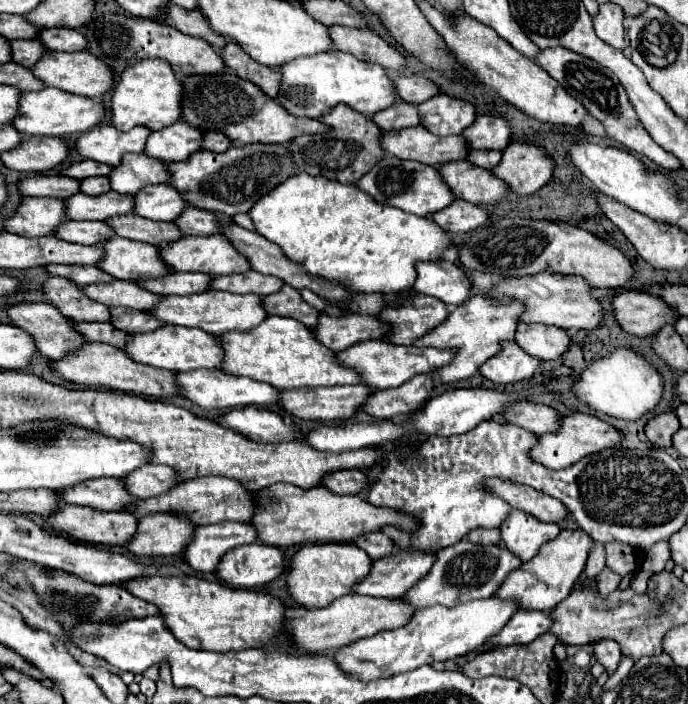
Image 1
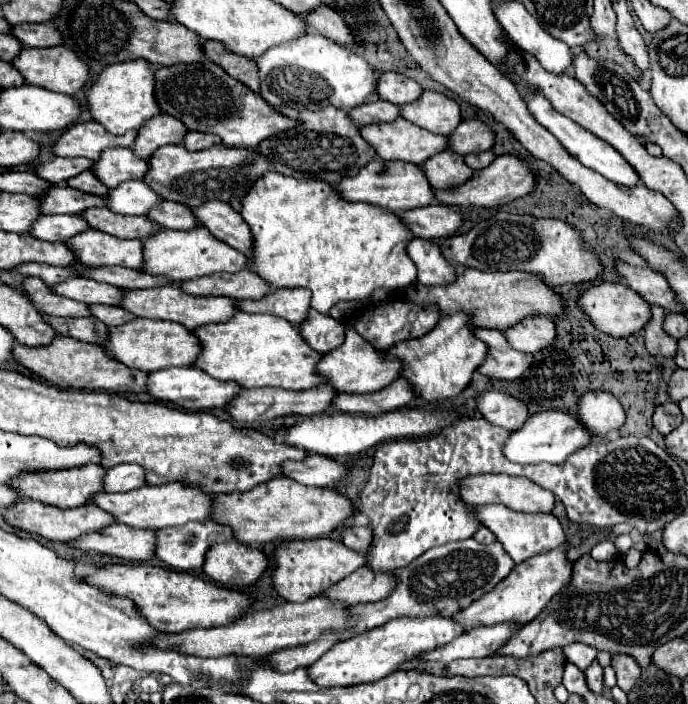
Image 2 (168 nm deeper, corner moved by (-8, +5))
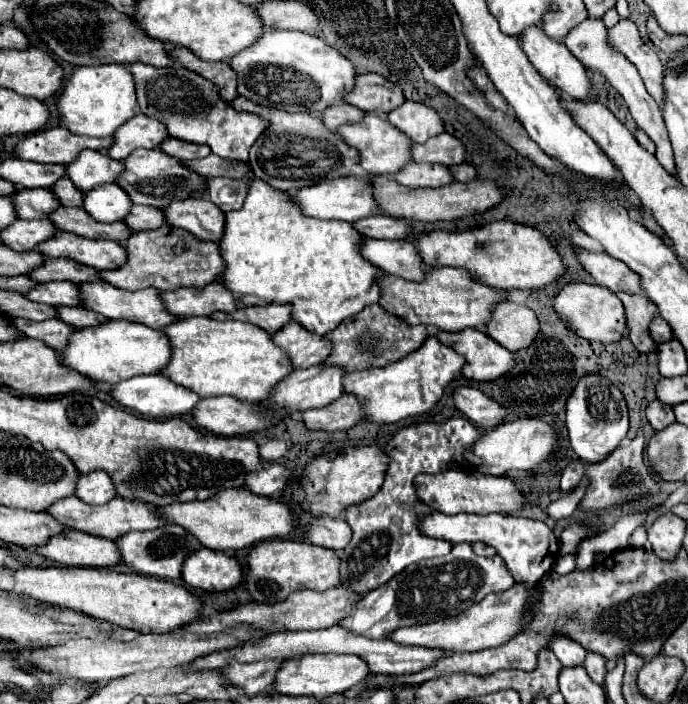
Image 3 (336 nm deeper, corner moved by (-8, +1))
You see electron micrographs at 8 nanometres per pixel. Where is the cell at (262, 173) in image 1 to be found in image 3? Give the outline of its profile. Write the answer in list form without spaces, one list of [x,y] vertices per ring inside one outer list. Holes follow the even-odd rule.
[[[153,148],[153,150],[133,150],[125,158],[125,172],[121,172],[121,180],[117,184],[131,196],[133,204],[145,204],[145,206],[155,206],[155,208],[165,208],[173,200],[185,200],[189,198],[191,192],[197,190],[207,190],[207,178],[201,178],[187,168],[181,166],[181,160],[167,156],[165,152]]]

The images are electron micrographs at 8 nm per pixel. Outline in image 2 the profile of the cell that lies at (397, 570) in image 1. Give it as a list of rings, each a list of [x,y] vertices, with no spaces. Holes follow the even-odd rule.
[[[361,566],[345,580],[325,590],[323,596],[355,606],[359,602],[383,600],[393,588],[397,588],[397,572],[369,572],[369,568]]]

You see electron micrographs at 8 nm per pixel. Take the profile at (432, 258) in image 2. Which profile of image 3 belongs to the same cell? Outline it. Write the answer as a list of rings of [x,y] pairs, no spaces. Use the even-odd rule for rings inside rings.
[[[365,238],[361,248],[361,256],[385,270],[389,274],[401,276],[405,280],[423,280],[425,270],[423,262],[409,240],[369,240]]]

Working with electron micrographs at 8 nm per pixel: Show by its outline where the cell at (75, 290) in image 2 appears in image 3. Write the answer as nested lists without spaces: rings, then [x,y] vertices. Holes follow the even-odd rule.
[[[45,282],[37,284],[31,292],[25,294],[33,302],[43,302],[49,306],[79,306],[81,294],[73,282]]]

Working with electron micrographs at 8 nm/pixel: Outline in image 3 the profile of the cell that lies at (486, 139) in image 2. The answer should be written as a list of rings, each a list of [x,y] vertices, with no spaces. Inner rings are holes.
[[[447,132],[433,136],[425,144],[411,146],[411,160],[413,162],[431,162],[431,164],[453,166],[453,164],[461,164],[463,156],[465,156],[463,144]]]

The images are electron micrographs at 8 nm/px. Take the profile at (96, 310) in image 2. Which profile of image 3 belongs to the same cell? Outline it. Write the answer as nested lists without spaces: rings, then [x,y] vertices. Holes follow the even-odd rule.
[[[59,306],[57,318],[73,328],[87,328],[87,326],[95,326],[95,324],[101,324],[107,320],[101,314],[95,314],[81,306]]]

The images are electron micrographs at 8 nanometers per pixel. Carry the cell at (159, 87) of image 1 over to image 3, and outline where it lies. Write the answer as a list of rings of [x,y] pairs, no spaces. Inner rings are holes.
[[[107,64],[97,68],[75,68],[65,80],[61,96],[55,102],[57,114],[65,128],[77,136],[113,136],[113,132],[137,114],[137,98],[133,76],[123,64]]]

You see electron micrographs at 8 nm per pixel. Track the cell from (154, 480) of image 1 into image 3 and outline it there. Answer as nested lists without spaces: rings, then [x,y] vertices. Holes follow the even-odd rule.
[[[89,472],[77,478],[75,496],[85,504],[105,504],[115,498],[115,488],[105,472]]]

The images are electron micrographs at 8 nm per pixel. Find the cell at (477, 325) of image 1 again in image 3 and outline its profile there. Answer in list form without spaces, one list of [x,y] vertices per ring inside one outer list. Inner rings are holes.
[[[429,336],[423,346],[403,360],[385,368],[367,368],[343,376],[343,392],[359,398],[367,422],[397,422],[409,416],[419,416],[431,410],[441,398],[445,386],[461,370],[465,360],[449,346],[443,346],[435,336]]]

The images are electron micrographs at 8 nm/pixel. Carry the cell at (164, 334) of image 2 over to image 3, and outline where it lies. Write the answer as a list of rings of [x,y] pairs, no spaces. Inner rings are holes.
[[[107,320],[105,324],[77,328],[61,352],[63,366],[79,372],[93,382],[117,384],[139,374],[157,374],[171,358],[171,348],[163,332],[129,320]]]

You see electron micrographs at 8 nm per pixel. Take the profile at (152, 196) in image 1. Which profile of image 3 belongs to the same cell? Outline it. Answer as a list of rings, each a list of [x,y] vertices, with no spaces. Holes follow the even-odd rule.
[[[99,184],[85,192],[83,210],[99,222],[117,222],[129,212],[133,202],[117,184]]]

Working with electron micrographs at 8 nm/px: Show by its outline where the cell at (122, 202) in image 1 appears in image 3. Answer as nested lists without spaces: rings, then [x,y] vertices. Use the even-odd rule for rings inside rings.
[[[21,188],[11,198],[17,204],[17,218],[47,218],[51,210],[61,206],[51,190],[45,188]]]

